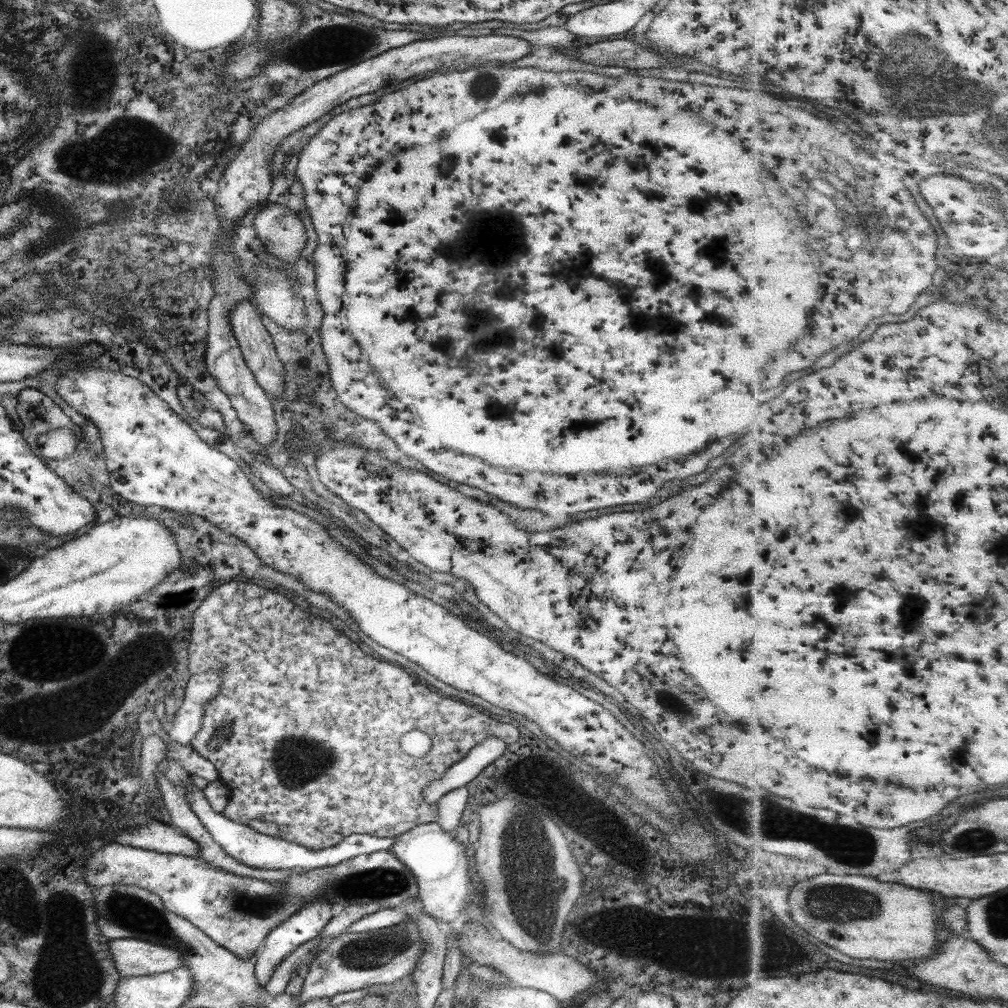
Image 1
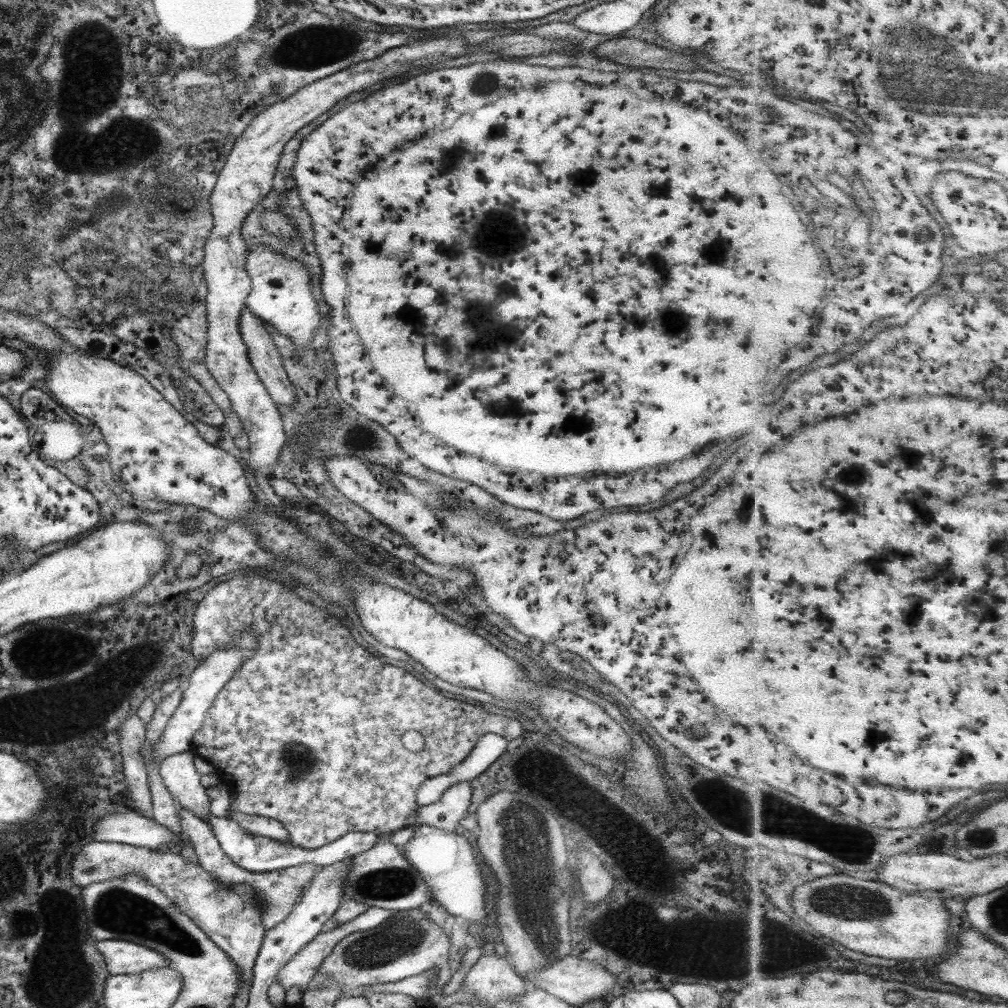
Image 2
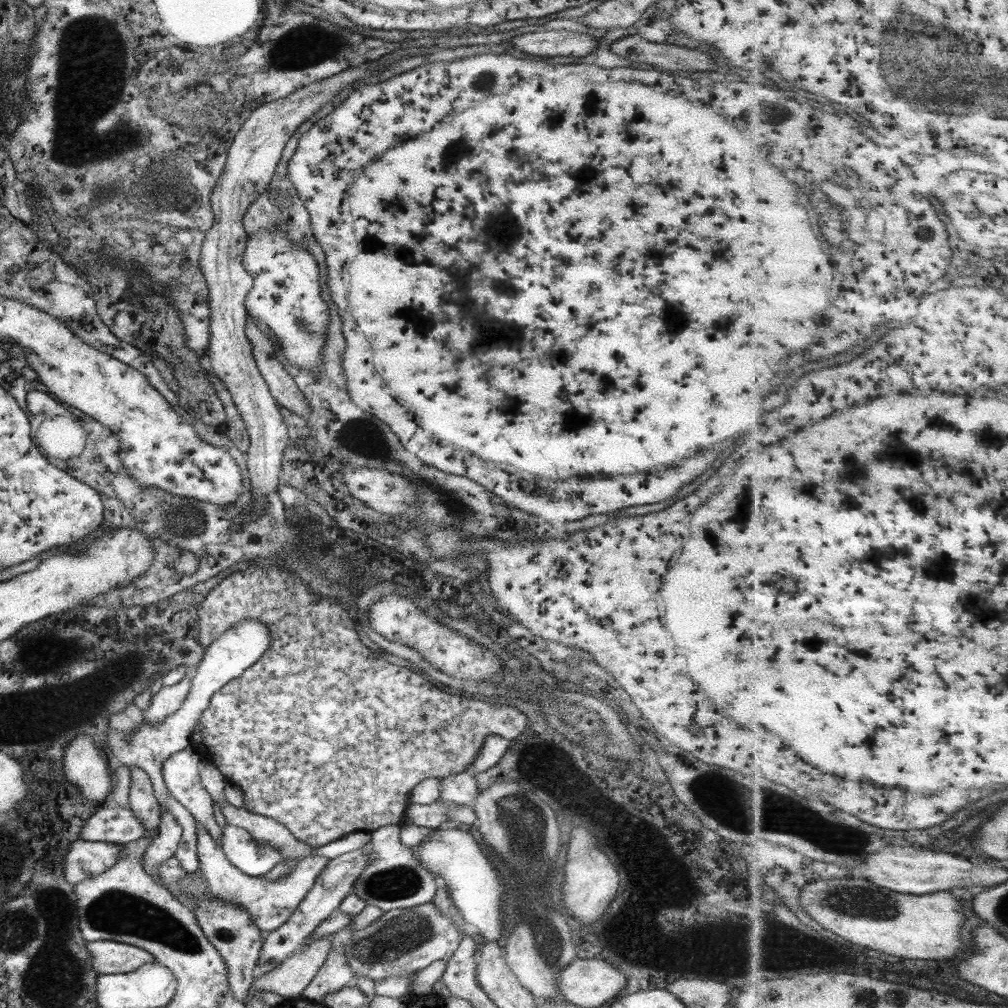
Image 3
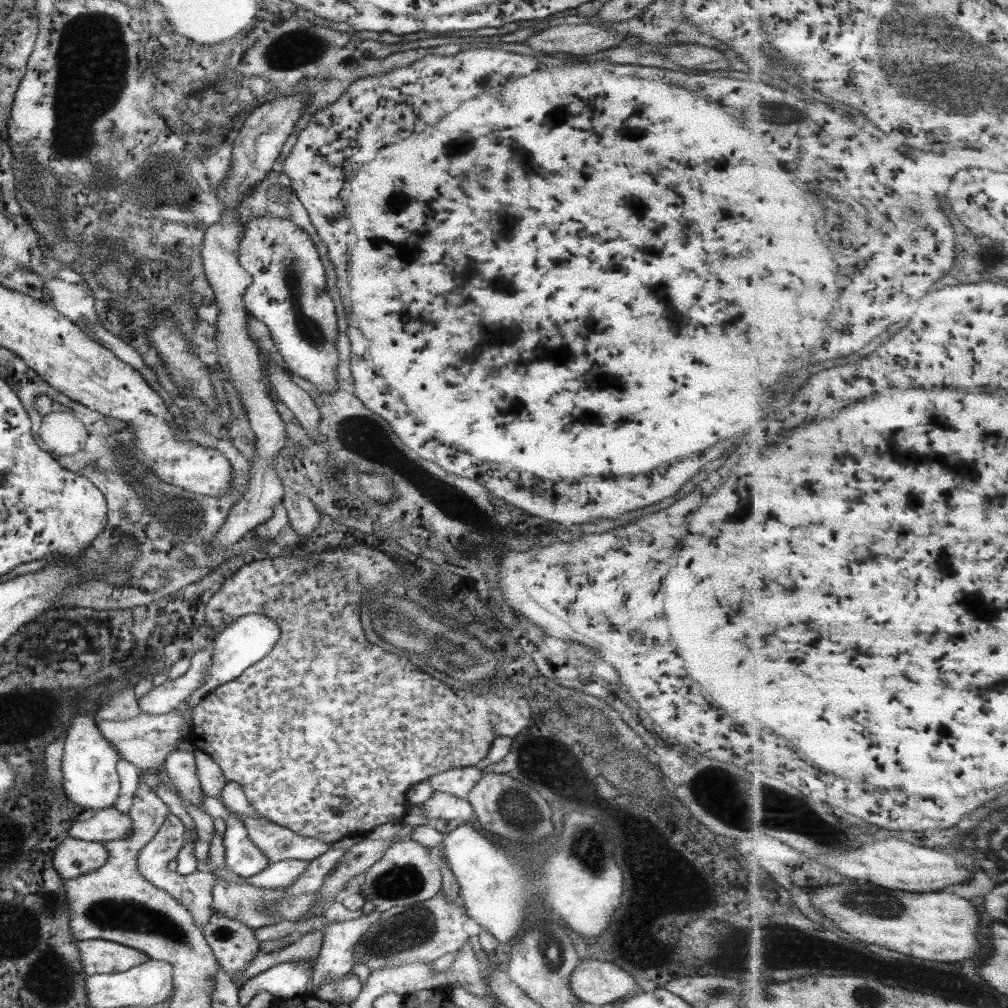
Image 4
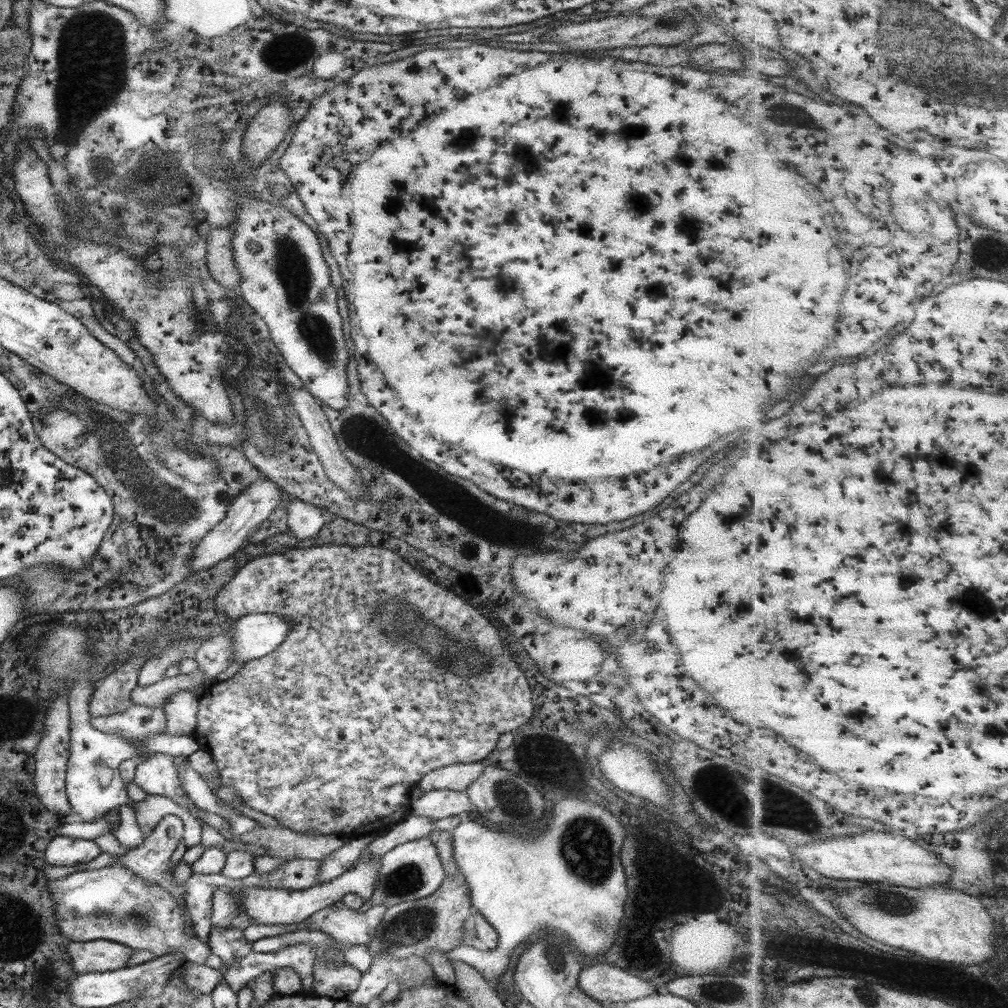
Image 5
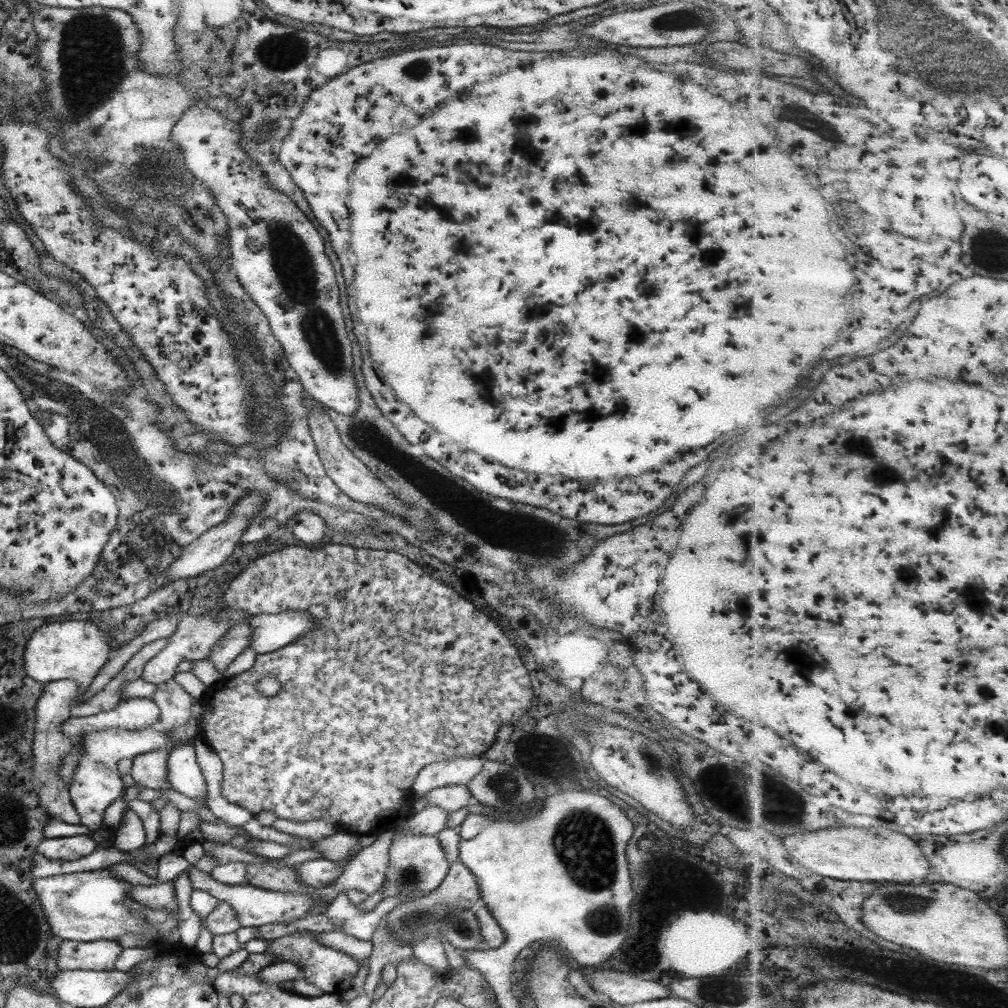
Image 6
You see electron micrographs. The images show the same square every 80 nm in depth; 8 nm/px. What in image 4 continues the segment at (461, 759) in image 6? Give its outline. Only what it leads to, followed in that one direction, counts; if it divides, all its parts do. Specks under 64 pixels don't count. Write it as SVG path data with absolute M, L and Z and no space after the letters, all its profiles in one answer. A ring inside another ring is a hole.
M464 766L434 774L428 778L428 781L437 792L465 799L474 784L481 780L482 775L481 770L474 766Z

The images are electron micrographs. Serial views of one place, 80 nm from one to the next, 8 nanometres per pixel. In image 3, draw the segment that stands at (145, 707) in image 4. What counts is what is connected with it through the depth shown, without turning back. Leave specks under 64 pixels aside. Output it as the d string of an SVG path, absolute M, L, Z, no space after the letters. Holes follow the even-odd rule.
M192 670L189 671L177 684L161 687L155 695L152 695L150 705L142 713L144 722L159 724L173 714L184 701L193 674Z

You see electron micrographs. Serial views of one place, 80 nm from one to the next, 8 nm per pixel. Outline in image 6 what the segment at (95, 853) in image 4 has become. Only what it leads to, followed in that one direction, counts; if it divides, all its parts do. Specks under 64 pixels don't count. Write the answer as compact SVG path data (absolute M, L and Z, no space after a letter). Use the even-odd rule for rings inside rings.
M85 834L65 838L44 838L36 846L36 854L49 860L77 860L93 852L97 843Z

